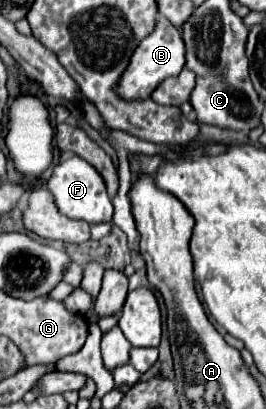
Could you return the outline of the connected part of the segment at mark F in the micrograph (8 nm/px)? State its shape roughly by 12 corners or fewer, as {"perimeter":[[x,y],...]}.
{"perimeter":[[73,156],[47,188],[63,216],[111,222],[103,178]]}

